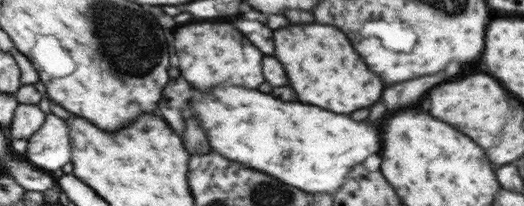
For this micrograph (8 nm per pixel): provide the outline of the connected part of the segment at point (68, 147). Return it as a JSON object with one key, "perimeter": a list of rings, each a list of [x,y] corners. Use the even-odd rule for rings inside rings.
{"perimeter":[[[49,112],[45,124],[28,140],[23,158],[46,172],[63,168],[72,162],[73,145],[69,136],[69,123]]]}

